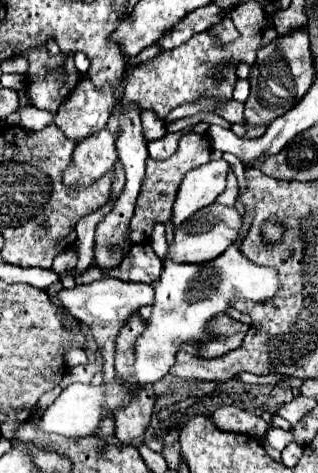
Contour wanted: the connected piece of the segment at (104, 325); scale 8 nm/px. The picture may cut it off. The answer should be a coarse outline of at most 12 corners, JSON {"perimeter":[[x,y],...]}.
{"perimeter":[[103,276],[59,300],[91,328],[103,380],[115,378],[115,338],[155,300],[151,284]]}

